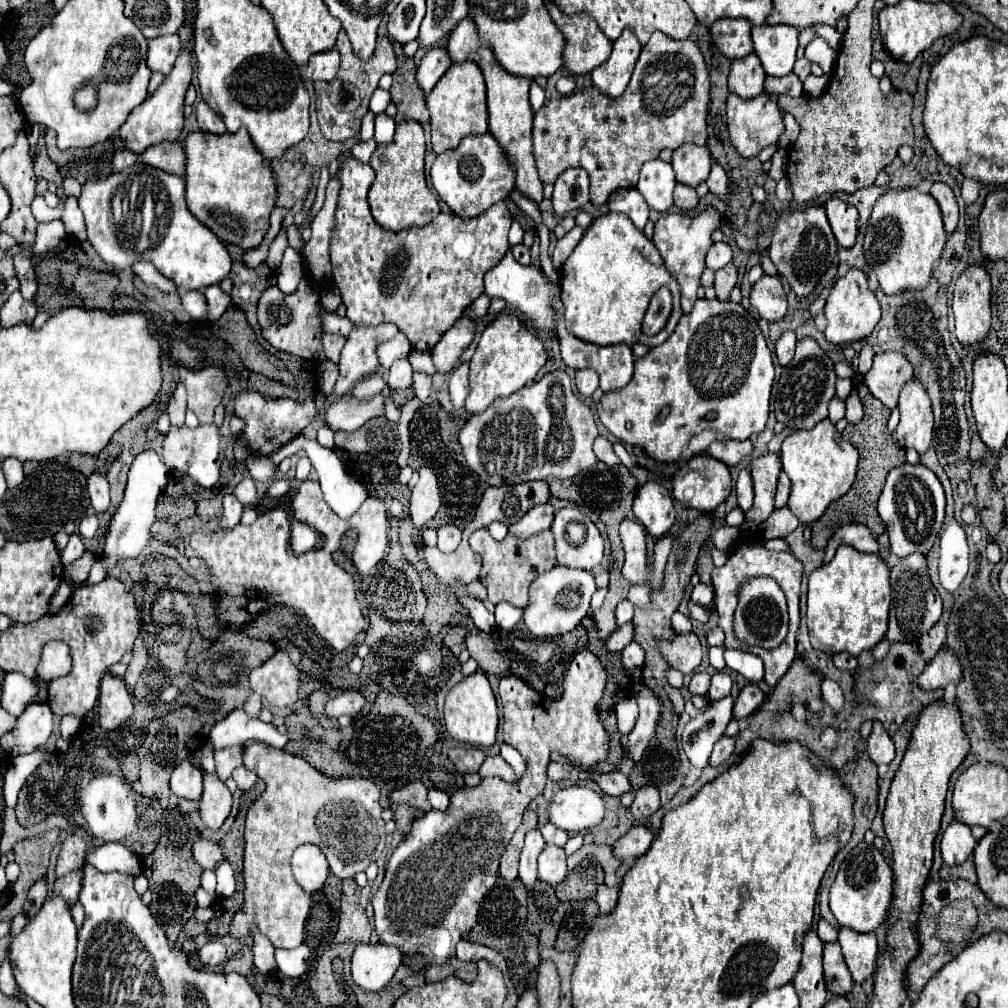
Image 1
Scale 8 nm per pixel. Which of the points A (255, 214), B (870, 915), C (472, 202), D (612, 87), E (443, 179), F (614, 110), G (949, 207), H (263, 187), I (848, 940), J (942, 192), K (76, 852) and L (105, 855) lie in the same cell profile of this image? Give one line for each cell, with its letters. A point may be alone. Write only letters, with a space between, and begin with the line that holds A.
A H
B
C E
D
F
G J
I
K
L

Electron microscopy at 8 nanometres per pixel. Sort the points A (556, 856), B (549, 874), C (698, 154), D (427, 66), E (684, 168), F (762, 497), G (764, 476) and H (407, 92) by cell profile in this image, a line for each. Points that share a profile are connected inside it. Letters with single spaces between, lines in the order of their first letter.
A B
C E
D
F G
H

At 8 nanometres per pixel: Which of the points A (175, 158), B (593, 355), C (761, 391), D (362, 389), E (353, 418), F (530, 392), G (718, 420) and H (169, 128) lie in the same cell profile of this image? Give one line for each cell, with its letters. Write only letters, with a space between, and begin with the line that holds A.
A
B
C G
D
E
F
H

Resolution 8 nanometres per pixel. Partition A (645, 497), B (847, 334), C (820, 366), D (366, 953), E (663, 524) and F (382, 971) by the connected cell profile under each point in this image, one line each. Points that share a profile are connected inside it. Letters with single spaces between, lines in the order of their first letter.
A E
B
C
D F

